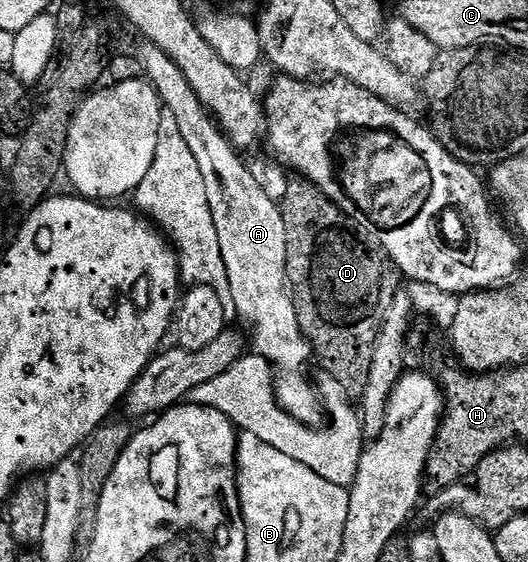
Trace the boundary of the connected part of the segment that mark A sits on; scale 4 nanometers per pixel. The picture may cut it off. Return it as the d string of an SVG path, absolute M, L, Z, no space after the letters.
M145 45L139 52L143 75L153 84L157 94L161 96L164 110L179 121L179 131L183 133L195 161L199 161L199 173L203 177L203 185L207 188L207 205L211 205L211 217L215 220L215 233L219 233L219 250L223 252L223 265L227 265L227 281L231 285L231 297L235 300L235 315L247 326L253 327L251 347L256 354L261 355L273 364L278 372L297 371L308 359L314 358L313 348L305 340L301 332L299 317L295 313L293 296L285 278L285 262L287 261L287 229L283 225L283 217L278 200L272 199L261 188L261 183L249 172L236 147L230 143L224 131L217 126L217 120L195 97L195 89L187 85L187 77L183 77L183 69L163 53L163 49Z

